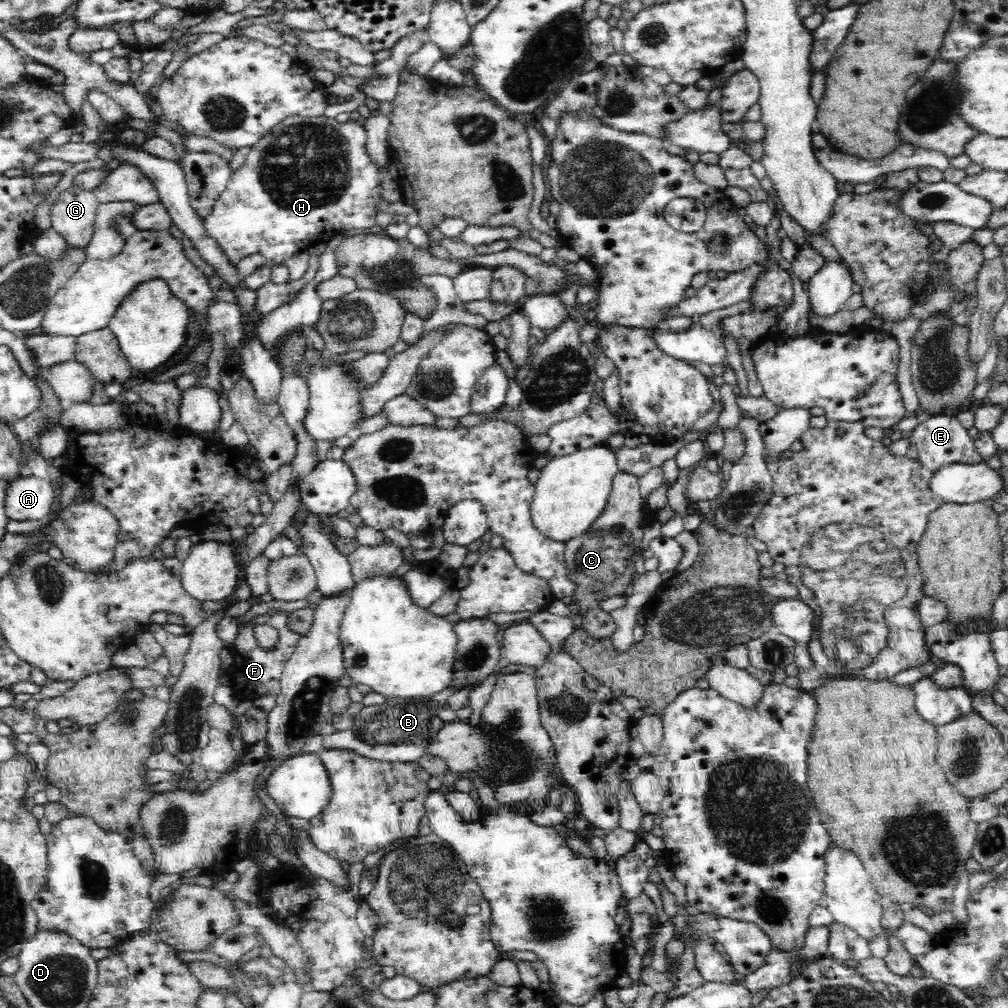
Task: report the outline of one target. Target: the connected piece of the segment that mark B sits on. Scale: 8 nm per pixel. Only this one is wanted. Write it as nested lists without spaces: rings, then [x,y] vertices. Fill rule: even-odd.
[[[430,697],[406,700],[387,698],[385,704],[363,708],[354,716],[351,728],[322,736],[324,749],[354,750],[370,759],[382,762],[416,762],[426,753],[426,744],[446,722],[438,718],[440,707]]]

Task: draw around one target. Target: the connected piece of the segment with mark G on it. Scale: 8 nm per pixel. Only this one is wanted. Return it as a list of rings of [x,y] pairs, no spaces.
[[[72,185],[55,199],[51,208],[51,227],[69,245],[85,250],[94,234],[100,204],[93,191]]]

